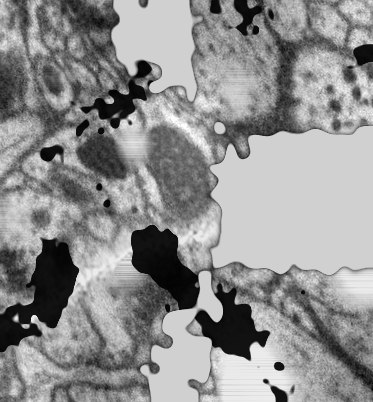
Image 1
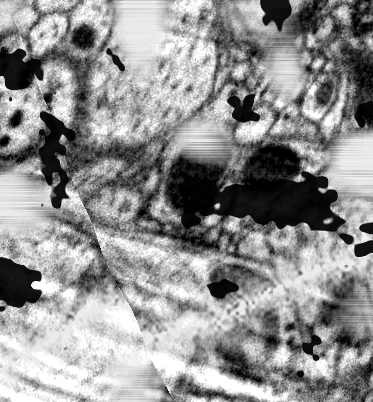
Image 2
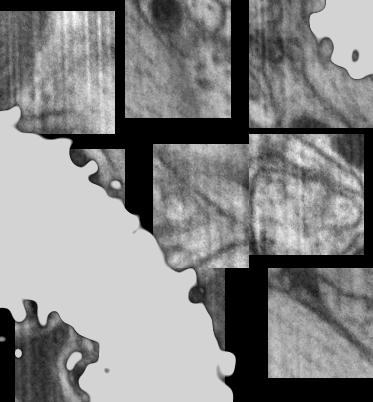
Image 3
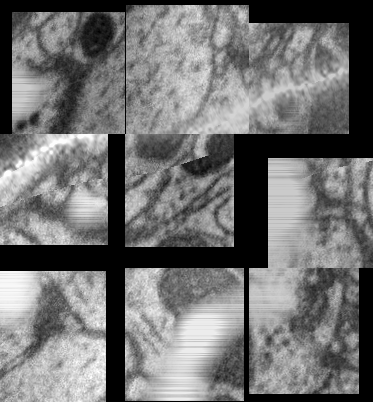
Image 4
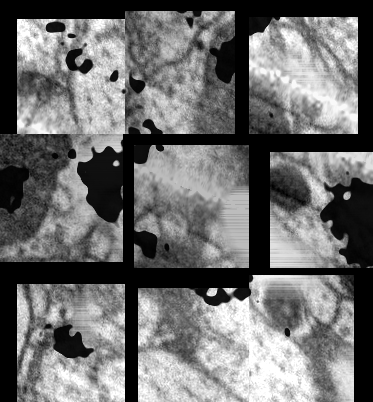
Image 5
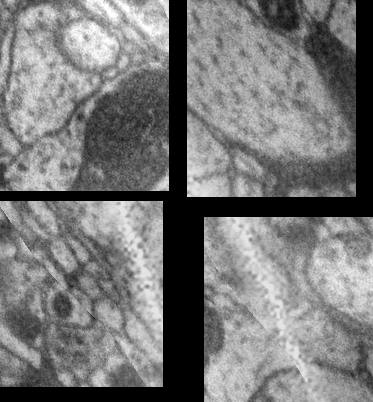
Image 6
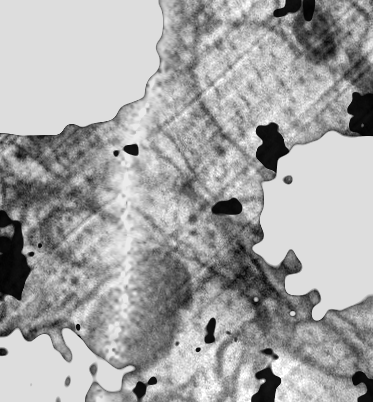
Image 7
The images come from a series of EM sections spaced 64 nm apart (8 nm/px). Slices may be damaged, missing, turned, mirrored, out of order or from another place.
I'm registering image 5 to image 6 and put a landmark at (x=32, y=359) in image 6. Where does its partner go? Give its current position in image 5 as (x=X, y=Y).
(x=64, y=298)

